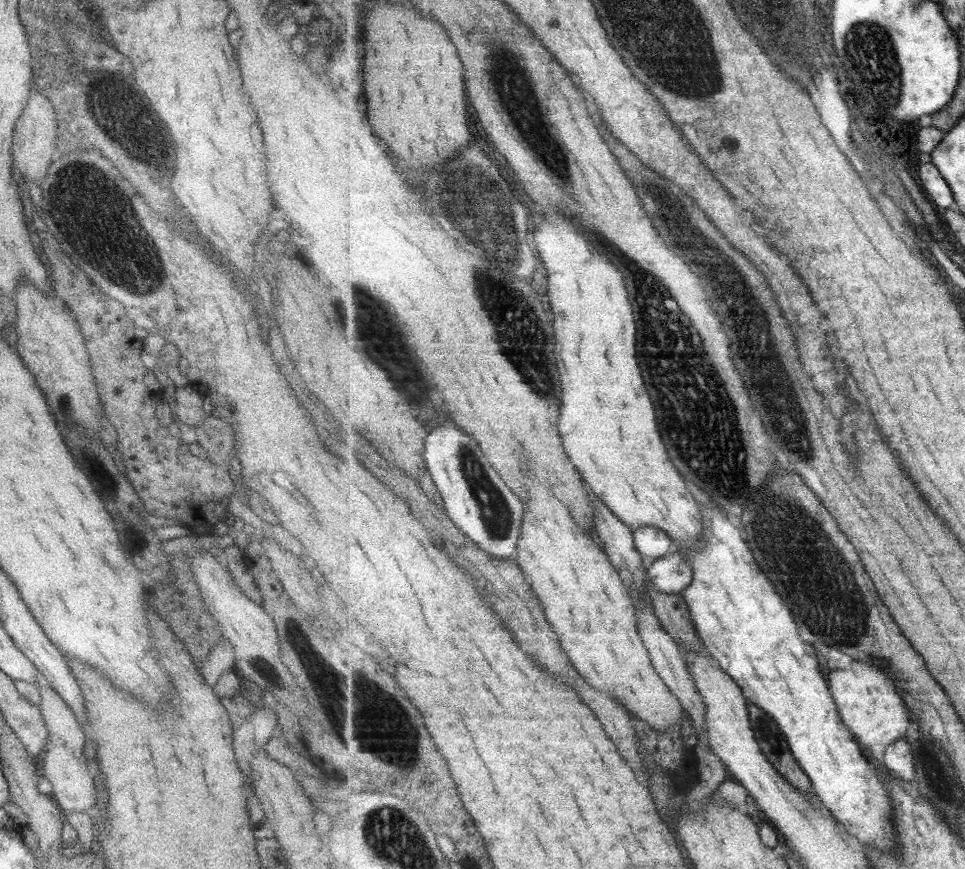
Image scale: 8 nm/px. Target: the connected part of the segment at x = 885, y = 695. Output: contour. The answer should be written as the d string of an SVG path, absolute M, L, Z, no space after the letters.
M855 661L847 670L830 671L828 674L830 690L843 722L854 734L856 741L867 747L875 744L892 745L908 734L907 730L912 724L912 711L909 711L904 699L897 694L895 684L885 673L884 664L884 661Z

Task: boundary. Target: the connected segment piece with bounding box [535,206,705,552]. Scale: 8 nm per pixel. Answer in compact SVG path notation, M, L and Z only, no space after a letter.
M552 206L550 210L547 210L547 214L543 216L540 214L541 220L539 226L537 226L537 232L535 232L535 242L537 242L538 256L544 263L547 270L547 276L549 276L549 286L547 291L550 298L550 305L553 307L554 317L557 318L557 358L561 358L561 378L565 378L563 382L564 392L561 395L561 426L560 435L565 442L565 452L567 452L571 462L577 466L577 470L581 470L581 476L585 478L585 482L593 488L593 492L599 496L599 500L603 504L607 504L615 514L617 518L621 518L627 526L631 526L633 532L637 529L641 529L641 526L657 526L657 528L665 531L674 544L674 550L681 552L686 548L692 548L696 544L700 544L703 533L705 533L704 526L704 512L702 506L693 498L693 494L689 492L683 476L679 474L679 470L675 468L675 464L671 462L669 458L669 452L665 448L665 442L661 438L661 432L659 432L659 424L657 424L657 412L655 412L655 405L651 402L652 398L649 396L649 390L645 384L644 374L642 373L640 362L637 360L637 322L633 318L634 310L631 300L629 300L628 287L624 279L624 274L607 258L604 254L601 254L597 250L593 243L580 233L580 230L556 208Z

